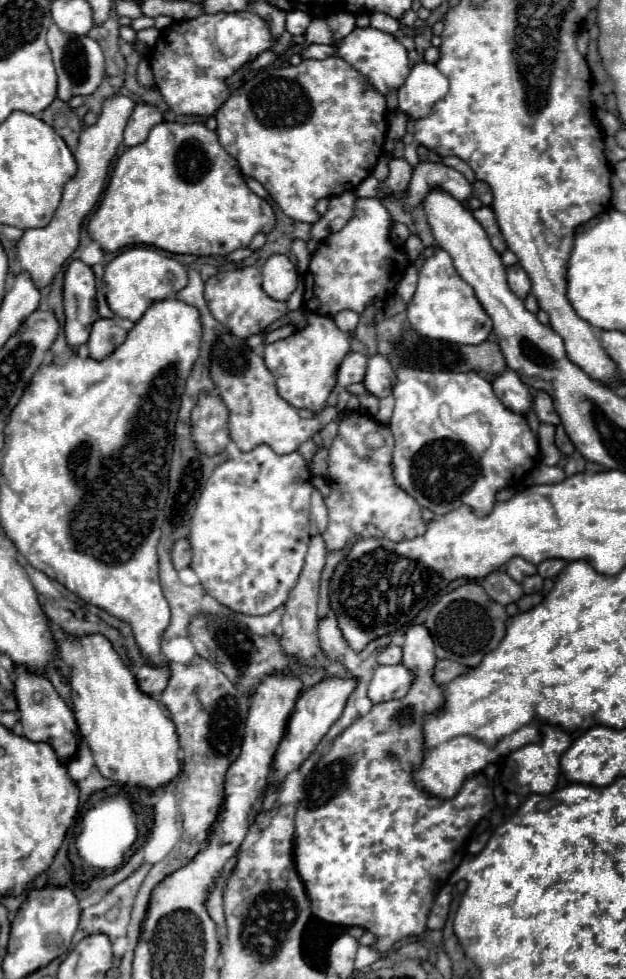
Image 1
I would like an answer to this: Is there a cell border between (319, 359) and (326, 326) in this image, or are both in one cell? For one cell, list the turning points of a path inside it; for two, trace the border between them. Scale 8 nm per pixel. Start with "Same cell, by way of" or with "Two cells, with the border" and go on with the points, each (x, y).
Same cell, by way of (328, 342)

